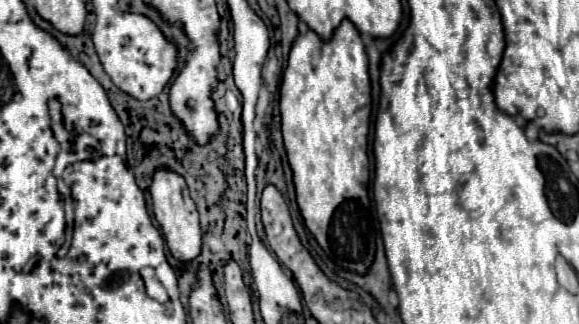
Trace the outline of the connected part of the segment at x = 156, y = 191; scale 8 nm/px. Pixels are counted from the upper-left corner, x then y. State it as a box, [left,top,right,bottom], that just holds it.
[150,167,202,261]

